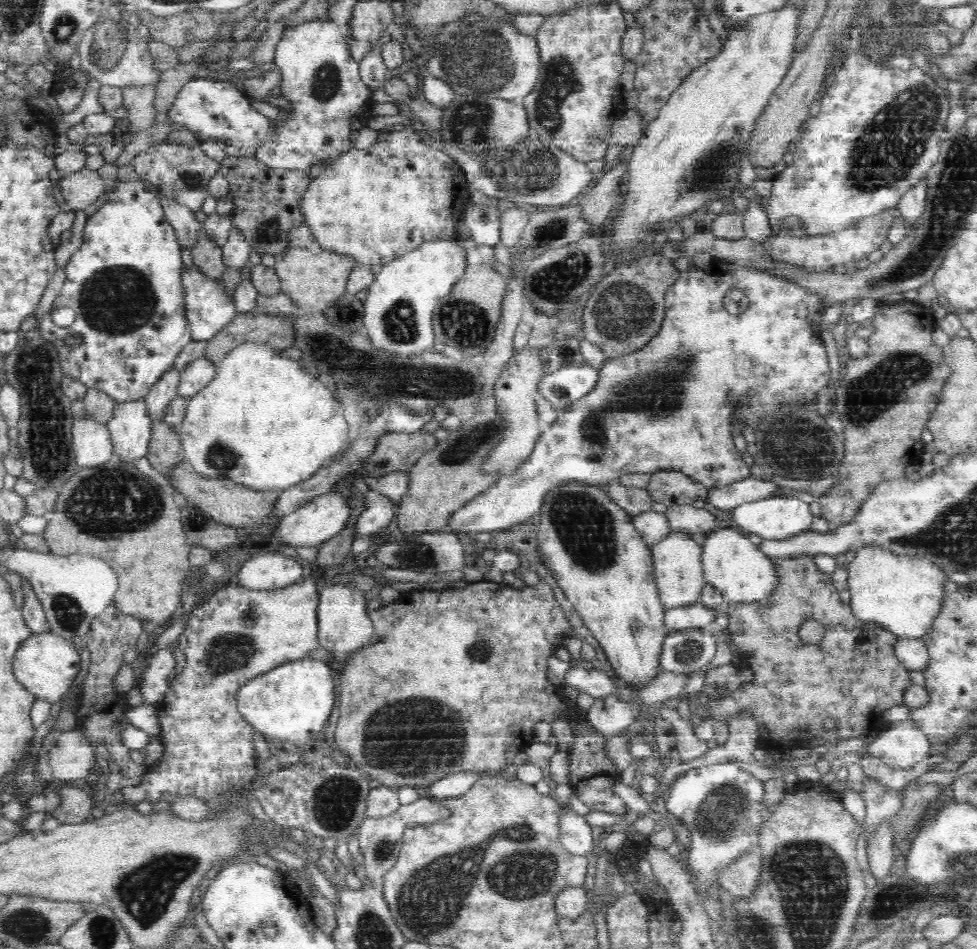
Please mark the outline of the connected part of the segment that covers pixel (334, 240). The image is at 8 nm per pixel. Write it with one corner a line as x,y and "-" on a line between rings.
411,127
400,131
386,129
379,131
376,143
369,148
344,151
344,154
340,154
338,158
331,160
324,172
310,181
308,190
302,196
300,210
304,215
306,225
312,231
314,239
324,251
334,254
348,254
348,256
355,259
355,266
371,264
384,266
392,262
392,260
409,254
412,250
417,250
418,247
423,246
424,242
428,242
430,238
452,238
452,234
456,232
456,228
460,223
459,217
463,216
460,210
456,210
456,204
458,204
456,193
463,188
463,185
463,174
455,159
451,155
446,154
441,148
435,150
426,145
417,130

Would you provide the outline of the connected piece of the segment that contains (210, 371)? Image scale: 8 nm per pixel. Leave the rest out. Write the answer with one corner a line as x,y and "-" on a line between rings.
204,357
189,362
180,371
178,395
189,399
198,394
216,376
216,370
216,364

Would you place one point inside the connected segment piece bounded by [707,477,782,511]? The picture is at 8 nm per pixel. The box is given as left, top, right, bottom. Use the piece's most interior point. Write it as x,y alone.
750,489

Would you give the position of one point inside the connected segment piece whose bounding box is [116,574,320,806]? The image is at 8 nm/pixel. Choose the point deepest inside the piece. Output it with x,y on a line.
235,635

